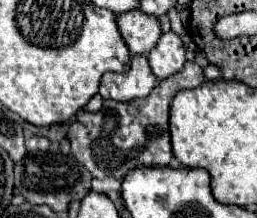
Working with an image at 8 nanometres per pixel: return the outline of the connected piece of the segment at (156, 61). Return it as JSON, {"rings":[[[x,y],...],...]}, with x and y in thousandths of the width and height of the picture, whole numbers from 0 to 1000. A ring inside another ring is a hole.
{"rings":[[[669,142],[638,151],[623,170],[615,206],[576,243],[591,335],[615,362],[646,362],[646,353],[693,335],[724,289],[716,243],[724,243],[724,225],[708,206],[708,179]]]}

